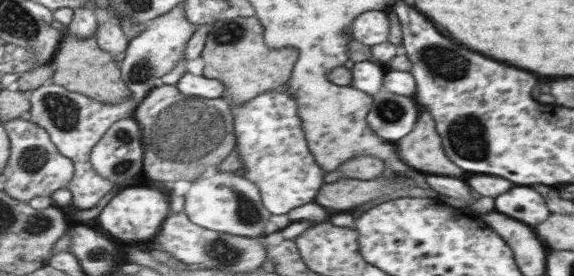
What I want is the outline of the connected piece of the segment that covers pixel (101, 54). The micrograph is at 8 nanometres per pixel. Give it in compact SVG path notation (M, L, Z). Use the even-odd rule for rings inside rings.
M67 34L51 64L56 69L53 80L54 83L65 86L69 91L85 94L89 98L95 98L107 104L127 102L133 94L128 84L125 83L121 60L121 57L104 50L96 37L83 40L79 36Z

